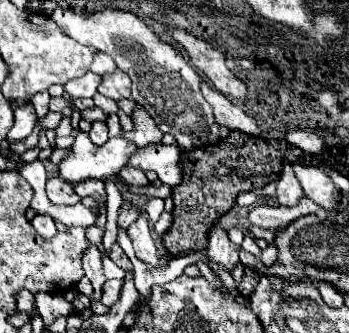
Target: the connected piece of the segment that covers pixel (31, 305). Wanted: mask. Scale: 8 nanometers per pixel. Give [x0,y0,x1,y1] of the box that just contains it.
[16,290,38,316]

